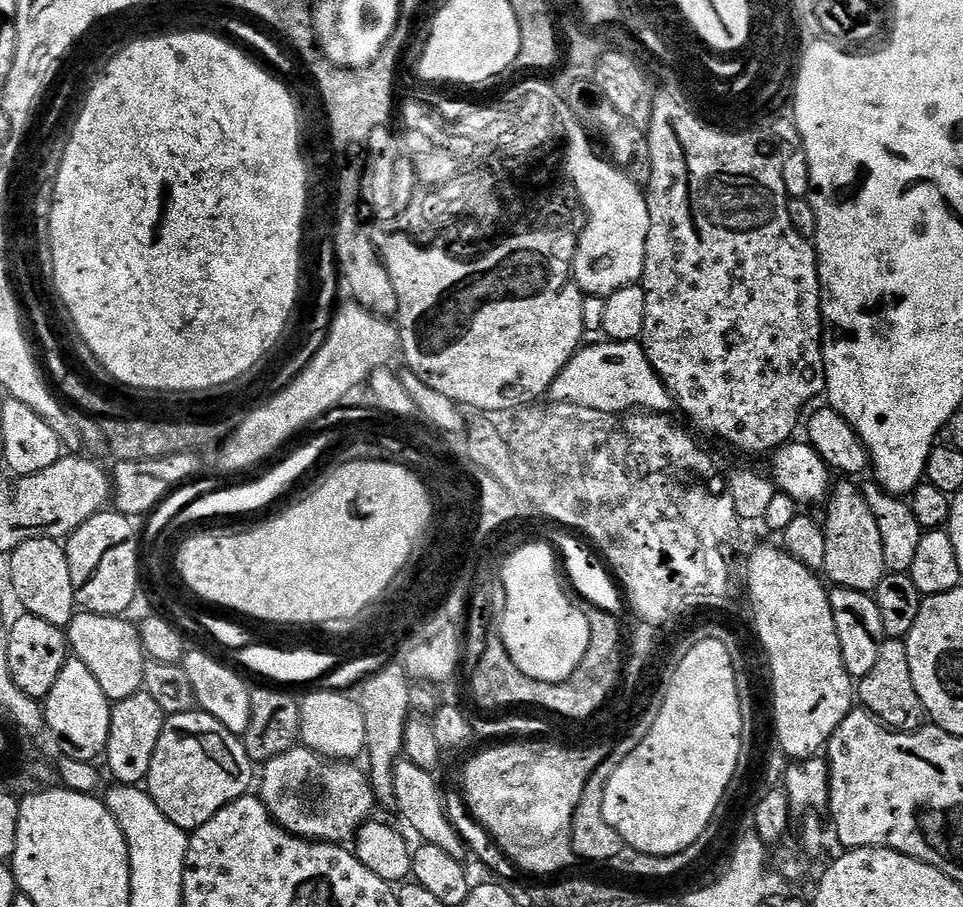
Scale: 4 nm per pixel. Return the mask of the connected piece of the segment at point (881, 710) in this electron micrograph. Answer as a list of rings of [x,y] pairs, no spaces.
[[[885,639],[880,645],[878,662],[870,674],[859,677],[858,700],[865,709],[871,712],[881,724],[895,732],[916,732],[925,727],[926,713],[918,690],[914,690],[914,678],[910,678],[910,658],[906,654],[904,640]]]

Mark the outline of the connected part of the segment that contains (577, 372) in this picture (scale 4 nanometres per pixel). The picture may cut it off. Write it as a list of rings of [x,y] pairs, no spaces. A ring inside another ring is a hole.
[[[609,338],[602,339],[601,344],[585,343],[572,357],[570,362],[554,378],[550,396],[558,404],[577,404],[599,412],[627,413],[629,410],[643,410],[668,414],[673,411],[672,393],[664,385],[662,377],[656,373],[656,367],[648,361],[648,353],[643,343],[636,340],[618,341]]]

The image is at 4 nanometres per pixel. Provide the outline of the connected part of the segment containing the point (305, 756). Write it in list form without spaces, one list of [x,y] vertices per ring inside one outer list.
[[[297,746],[263,765],[264,777],[261,780],[259,777],[258,795],[273,820],[290,835],[343,845],[373,819],[372,807],[378,804],[369,773],[365,769],[363,772],[358,765],[346,760],[329,760]]]

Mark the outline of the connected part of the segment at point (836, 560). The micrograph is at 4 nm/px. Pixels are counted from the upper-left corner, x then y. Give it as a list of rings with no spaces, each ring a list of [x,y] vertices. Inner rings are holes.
[[[837,483],[833,487],[826,504],[828,513],[822,516],[826,538],[826,562],[822,570],[837,587],[871,593],[888,572],[882,558],[882,534],[878,534],[878,522],[874,522],[863,491],[852,485],[855,483],[844,483],[848,484]]]

